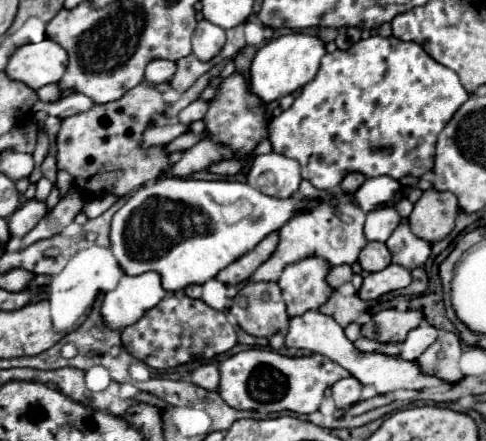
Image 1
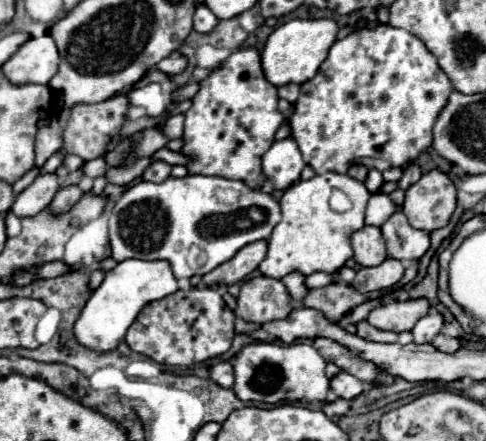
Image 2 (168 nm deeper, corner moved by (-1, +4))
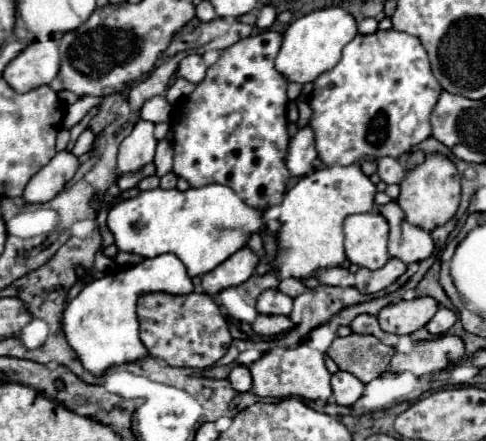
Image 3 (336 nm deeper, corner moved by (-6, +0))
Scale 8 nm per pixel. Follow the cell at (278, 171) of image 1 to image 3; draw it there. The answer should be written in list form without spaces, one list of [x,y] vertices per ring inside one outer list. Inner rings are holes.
[[[305,126],[289,142],[289,148],[287,148],[287,154],[285,154],[285,164],[287,164],[289,174],[293,178],[307,176],[313,170],[311,162],[315,158],[317,158],[317,152],[315,152],[313,132],[311,132],[309,126]]]

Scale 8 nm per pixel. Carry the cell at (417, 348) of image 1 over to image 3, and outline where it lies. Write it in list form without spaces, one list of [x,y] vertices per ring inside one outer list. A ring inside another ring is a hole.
[[[439,308],[439,312],[429,320],[429,324],[427,324],[425,328],[427,328],[429,334],[441,336],[441,334],[445,334],[445,332],[455,324],[455,320],[457,320],[457,316],[455,316],[451,310]]]

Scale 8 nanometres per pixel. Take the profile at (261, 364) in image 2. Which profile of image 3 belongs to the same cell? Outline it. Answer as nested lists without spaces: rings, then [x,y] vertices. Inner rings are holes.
[[[307,344],[277,352],[265,352],[257,362],[249,366],[253,376],[251,392],[263,398],[303,398],[303,400],[329,400],[331,398],[331,374],[325,368],[325,358],[319,350]]]

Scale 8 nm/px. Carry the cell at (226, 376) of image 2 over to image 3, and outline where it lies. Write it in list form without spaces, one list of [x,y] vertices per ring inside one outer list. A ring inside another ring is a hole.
[[[235,366],[231,372],[229,372],[229,378],[231,386],[237,390],[237,392],[249,392],[251,390],[251,372],[247,366]]]

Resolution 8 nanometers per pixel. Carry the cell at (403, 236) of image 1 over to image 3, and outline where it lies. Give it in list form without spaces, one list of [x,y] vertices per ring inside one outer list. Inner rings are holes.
[[[395,202],[381,206],[379,212],[389,222],[389,254],[393,258],[399,258],[405,264],[413,264],[433,254],[435,246],[431,234],[427,230],[407,224],[403,210]]]

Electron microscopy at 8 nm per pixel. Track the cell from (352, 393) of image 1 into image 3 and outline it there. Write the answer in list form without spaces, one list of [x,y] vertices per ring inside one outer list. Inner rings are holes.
[[[335,372],[331,378],[331,388],[333,388],[333,400],[341,406],[353,406],[361,394],[363,394],[363,382],[357,380],[349,372]]]

